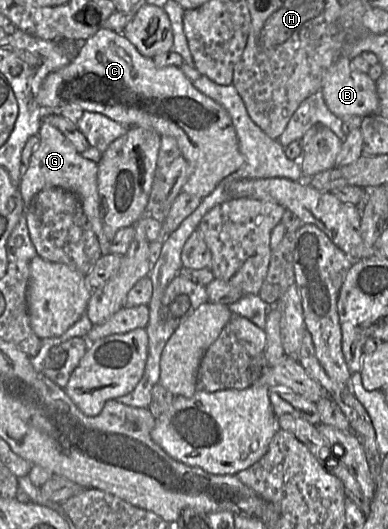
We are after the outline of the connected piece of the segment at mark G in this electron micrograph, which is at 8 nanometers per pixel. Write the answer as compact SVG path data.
M45 120L41 121L38 136L39 143L30 157L26 172L21 176L17 185L23 203L27 206L39 191L50 187L60 187L74 193L80 200L83 212L98 238L102 255L108 254L110 240L104 234L99 216L98 163L83 158L72 143Z

